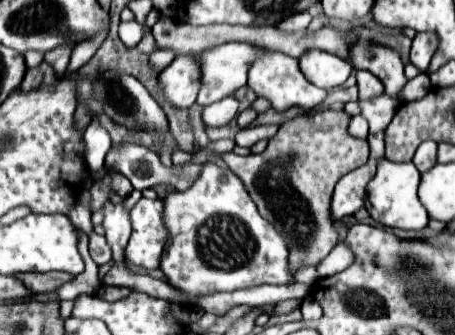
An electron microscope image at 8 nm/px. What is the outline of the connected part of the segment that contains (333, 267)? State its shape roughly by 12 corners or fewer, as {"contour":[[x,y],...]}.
{"contour":[[339,244],[317,266],[319,276],[333,276],[353,262],[351,250]]}

